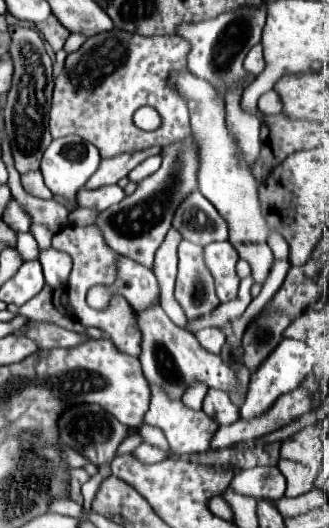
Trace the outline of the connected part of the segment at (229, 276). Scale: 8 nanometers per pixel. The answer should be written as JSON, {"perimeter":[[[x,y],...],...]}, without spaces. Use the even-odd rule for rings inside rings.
{"perimeter":[[[228,241],[210,243],[204,247],[204,259],[216,281],[218,299],[222,303],[234,299],[238,293],[238,283],[240,283],[236,275],[236,261],[238,261],[236,249]]]}

